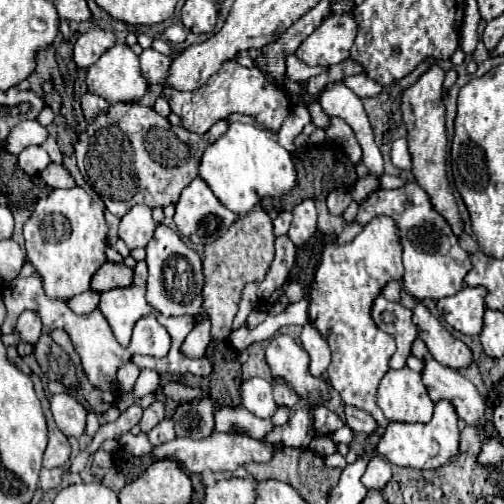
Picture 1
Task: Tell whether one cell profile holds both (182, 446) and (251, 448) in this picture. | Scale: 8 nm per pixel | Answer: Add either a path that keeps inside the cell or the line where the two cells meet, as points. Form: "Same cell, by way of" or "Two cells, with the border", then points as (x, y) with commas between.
Same cell, by way of (223, 454)

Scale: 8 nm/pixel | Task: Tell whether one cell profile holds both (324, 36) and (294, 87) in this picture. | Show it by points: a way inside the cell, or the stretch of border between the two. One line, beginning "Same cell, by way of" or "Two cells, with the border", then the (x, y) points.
Two cells, with the border (295, 54), (301, 61), (307, 63), (307, 65), (327, 67)

